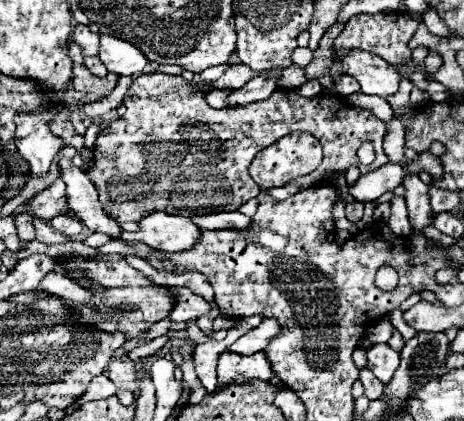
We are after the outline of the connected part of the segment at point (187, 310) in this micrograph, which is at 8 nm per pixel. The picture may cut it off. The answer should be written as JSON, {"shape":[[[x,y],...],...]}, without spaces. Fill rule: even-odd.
{"shape":[[[169,288],[169,290],[175,296],[175,304],[169,314],[171,322],[179,324],[179,322],[187,322],[189,318],[197,318],[201,314],[211,312],[211,306],[201,296],[193,294],[189,288]]]}

